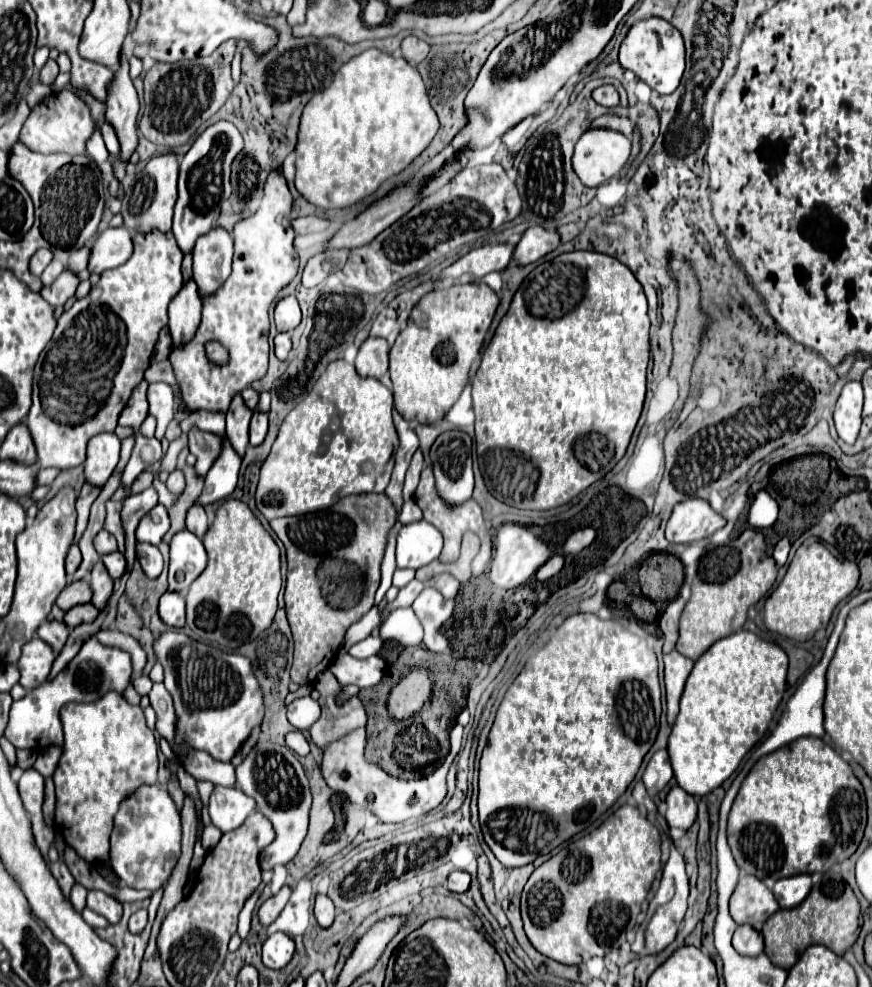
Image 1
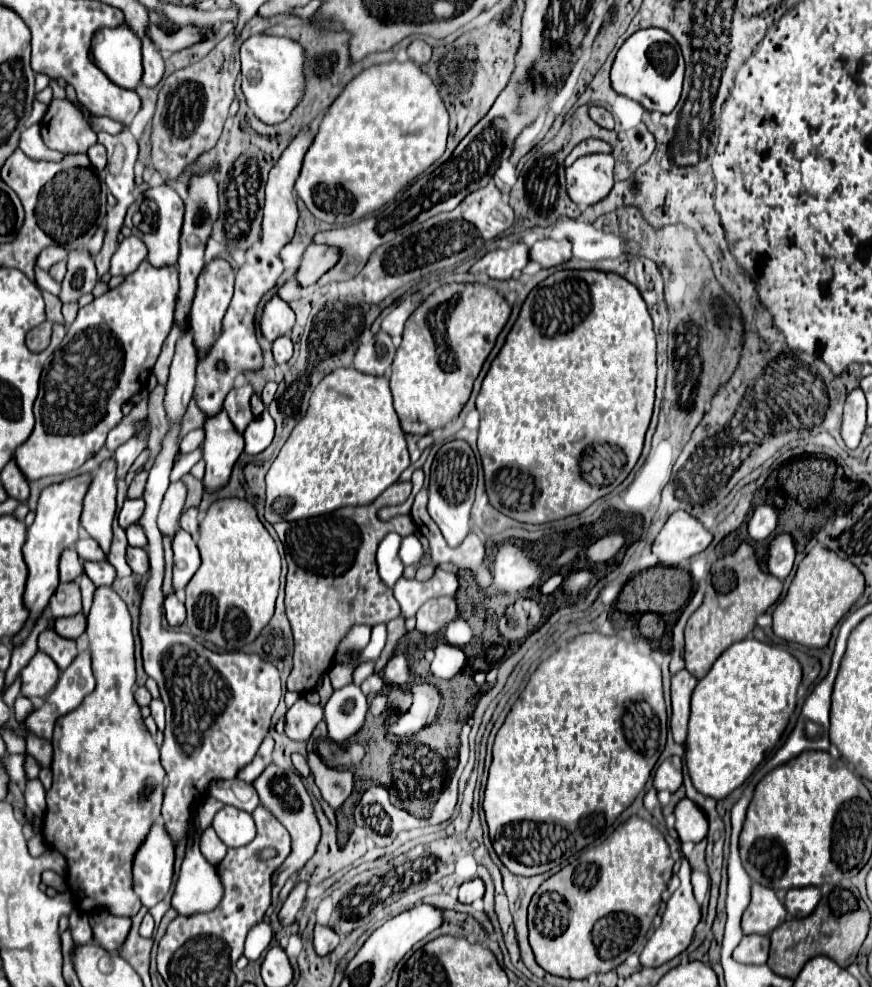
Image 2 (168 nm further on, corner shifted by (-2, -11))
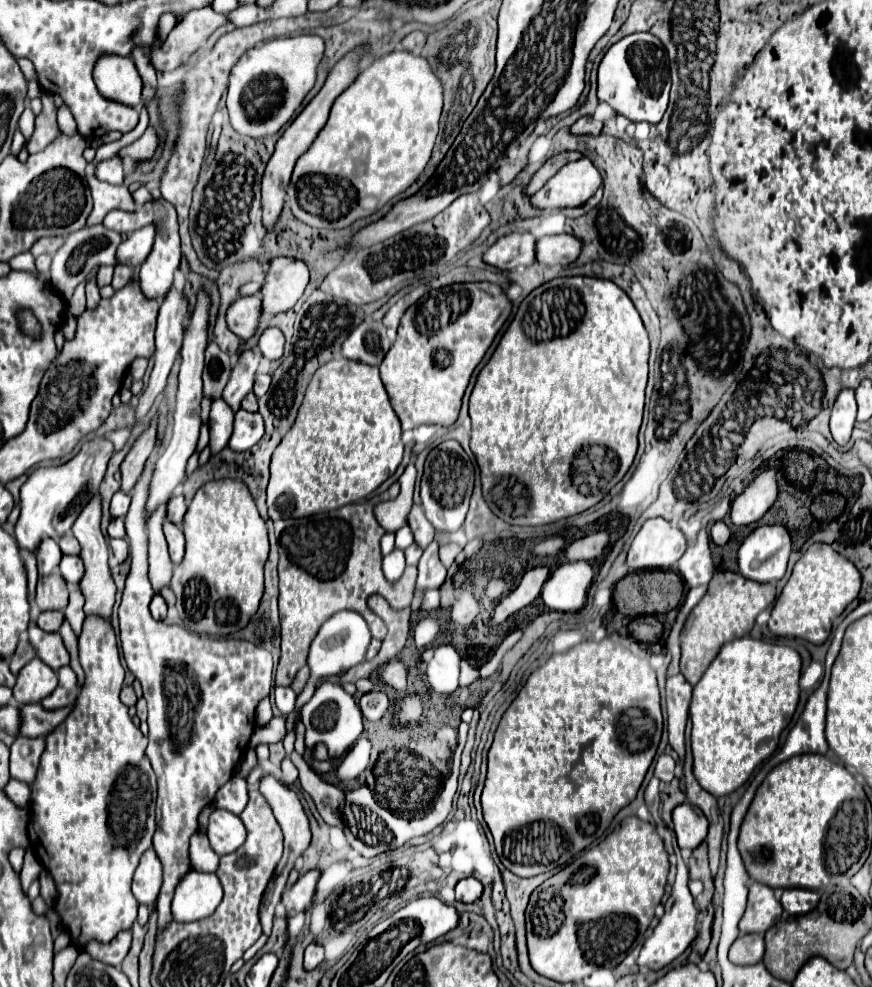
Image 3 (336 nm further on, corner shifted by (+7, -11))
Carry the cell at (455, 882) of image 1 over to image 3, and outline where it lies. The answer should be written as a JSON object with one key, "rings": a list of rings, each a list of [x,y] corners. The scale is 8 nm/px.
{"rings":[[[464,878],[455,886],[455,899],[458,902],[472,903],[482,894],[482,884],[476,878]]]}

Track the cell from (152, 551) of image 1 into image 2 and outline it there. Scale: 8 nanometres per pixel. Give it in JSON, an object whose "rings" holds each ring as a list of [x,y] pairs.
{"rings":[[[127,548],[127,564],[135,574],[145,574],[149,572],[149,560],[145,556],[143,548]]]}

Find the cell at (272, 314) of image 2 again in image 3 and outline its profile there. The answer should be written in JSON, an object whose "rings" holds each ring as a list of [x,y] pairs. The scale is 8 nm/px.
{"rings":[[[240,296],[226,314],[228,326],[234,334],[248,340],[256,334],[262,318],[262,304],[260,296]]]}

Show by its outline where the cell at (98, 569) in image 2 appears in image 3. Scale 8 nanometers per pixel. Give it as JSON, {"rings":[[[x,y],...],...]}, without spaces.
{"rings":[[[64,556],[60,562],[60,574],[66,582],[78,584],[80,576],[84,576],[84,562],[80,560],[80,556]]]}

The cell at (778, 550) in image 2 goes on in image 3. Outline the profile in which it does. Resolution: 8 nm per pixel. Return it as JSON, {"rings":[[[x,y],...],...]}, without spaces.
{"rings":[[[784,526],[756,528],[738,550],[740,574],[754,582],[778,582],[788,564],[792,540]]]}

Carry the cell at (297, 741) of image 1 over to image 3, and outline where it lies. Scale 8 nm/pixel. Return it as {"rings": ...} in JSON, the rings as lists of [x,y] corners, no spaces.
{"rings":[[[290,758],[282,760],[282,782],[284,784],[292,784],[298,780],[298,768],[292,764]]]}

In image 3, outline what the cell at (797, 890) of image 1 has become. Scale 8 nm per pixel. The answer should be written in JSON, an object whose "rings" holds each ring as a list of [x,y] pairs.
{"rings":[[[786,888],[780,902],[782,902],[782,908],[792,916],[806,914],[812,908],[816,908],[818,892],[806,890],[806,888]]]}

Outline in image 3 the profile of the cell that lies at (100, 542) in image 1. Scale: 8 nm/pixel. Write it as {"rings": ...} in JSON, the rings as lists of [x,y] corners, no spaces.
{"rings":[[[72,532],[60,538],[60,548],[64,554],[76,554],[76,556],[80,554],[80,544],[76,544],[76,538],[72,536]]]}

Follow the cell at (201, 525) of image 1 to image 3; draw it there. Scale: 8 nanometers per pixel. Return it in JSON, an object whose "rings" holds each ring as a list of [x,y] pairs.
{"rings":[[[178,494],[178,496],[174,496],[174,498],[168,502],[168,514],[166,514],[166,518],[168,518],[172,524],[180,524],[182,518],[184,518],[184,514],[186,514],[184,496]]]}

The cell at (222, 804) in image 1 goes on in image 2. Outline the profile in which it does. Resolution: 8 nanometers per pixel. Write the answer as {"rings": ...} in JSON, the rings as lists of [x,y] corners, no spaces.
{"rings":[[[225,806],[215,814],[213,828],[223,844],[227,844],[229,848],[245,846],[249,844],[249,840],[255,838],[255,824],[251,814],[231,806]]]}

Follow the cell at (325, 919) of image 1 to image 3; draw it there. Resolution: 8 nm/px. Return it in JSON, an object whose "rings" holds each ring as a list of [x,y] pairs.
{"rings":[[[308,944],[306,952],[304,952],[304,968],[306,970],[312,970],[316,968],[320,962],[324,960],[324,948],[320,944]]]}

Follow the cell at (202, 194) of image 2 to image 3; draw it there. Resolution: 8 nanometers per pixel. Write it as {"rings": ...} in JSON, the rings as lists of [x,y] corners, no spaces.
{"rings":[[[174,286],[170,288],[168,296],[164,296],[162,300],[162,306],[160,306],[160,314],[158,314],[158,328],[156,328],[156,354],[154,354],[154,368],[152,368],[152,374],[150,374],[150,382],[148,382],[148,388],[144,390],[144,394],[140,396],[138,400],[138,406],[136,406],[136,420],[142,420],[150,406],[154,404],[154,398],[166,388],[166,378],[168,378],[168,372],[176,360],[176,356],[180,354],[180,346],[182,346],[182,338],[184,338],[184,318],[188,314],[188,298],[184,296],[184,292],[178,292]]]}

